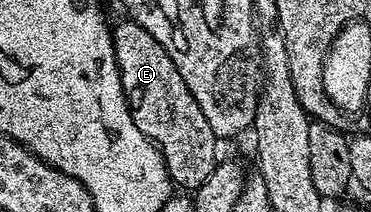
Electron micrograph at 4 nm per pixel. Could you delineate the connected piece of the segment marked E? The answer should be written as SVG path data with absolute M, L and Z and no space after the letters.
M125 18L122 24L114 23L111 35L117 69L121 71L121 88L135 126L151 134L178 189L196 190L203 186L219 163L219 137L211 130L207 118L203 118L203 110L199 110L199 102L195 102L191 90L187 90L187 82L183 82L179 70L175 70L175 62L171 62L167 50L155 42L152 34L131 18Z

